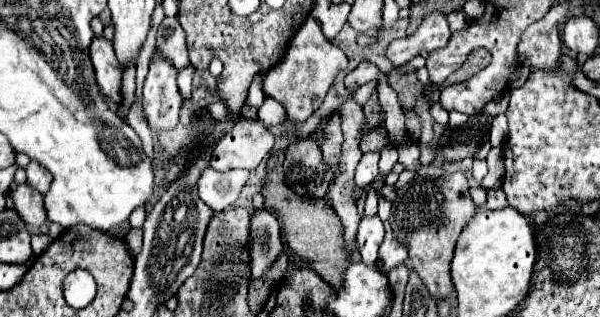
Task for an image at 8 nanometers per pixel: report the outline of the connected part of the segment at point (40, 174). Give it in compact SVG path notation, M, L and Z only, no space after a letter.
M34 160L26 166L26 174L28 174L26 184L30 184L36 192L40 192L44 196L48 192L50 184L52 184L52 174L46 168L42 168L38 162L34 162Z

